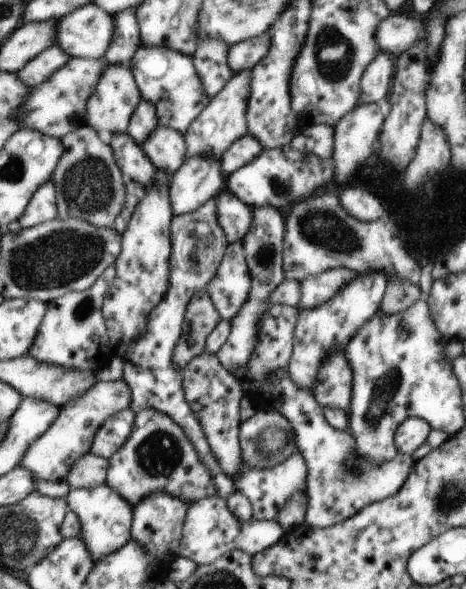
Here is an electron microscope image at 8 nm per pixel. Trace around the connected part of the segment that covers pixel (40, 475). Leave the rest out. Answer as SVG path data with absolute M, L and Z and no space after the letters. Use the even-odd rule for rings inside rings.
M98 381L78 400L71 400L58 408L61 414L56 422L30 446L22 464L19 465L34 473L36 490L49 497L65 499L72 490L67 477L73 465L90 453L98 430L112 416L130 408L131 404L132 389L126 381Z

